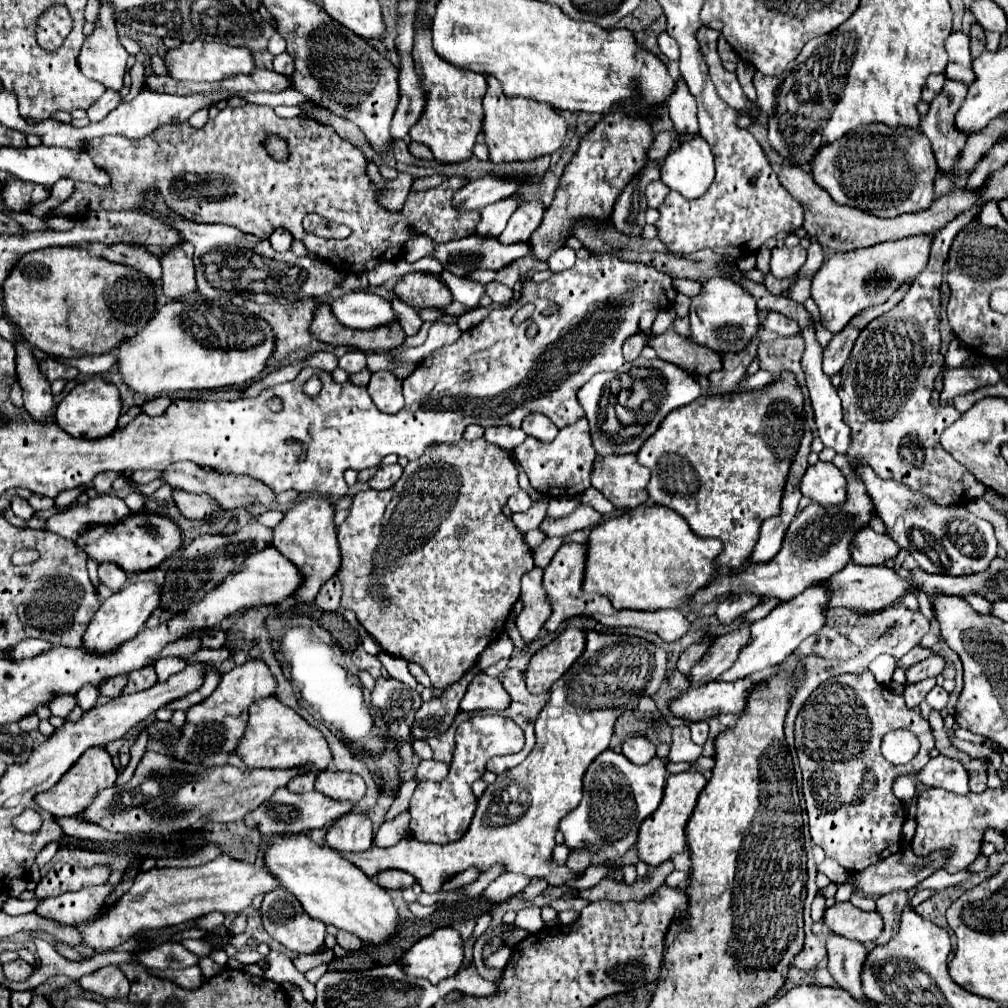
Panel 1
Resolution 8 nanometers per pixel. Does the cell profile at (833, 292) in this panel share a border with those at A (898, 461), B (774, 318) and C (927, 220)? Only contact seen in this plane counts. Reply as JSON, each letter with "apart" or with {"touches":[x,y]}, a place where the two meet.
{"A":{"touches":[928,260]},"B":"apart","C":{"touches":[880,242]}}

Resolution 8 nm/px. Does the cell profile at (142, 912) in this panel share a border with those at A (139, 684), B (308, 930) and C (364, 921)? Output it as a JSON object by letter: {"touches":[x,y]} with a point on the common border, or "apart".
{"A":"apart","B":{"touches":[270,890]},"C":{"touches":[271,875]}}

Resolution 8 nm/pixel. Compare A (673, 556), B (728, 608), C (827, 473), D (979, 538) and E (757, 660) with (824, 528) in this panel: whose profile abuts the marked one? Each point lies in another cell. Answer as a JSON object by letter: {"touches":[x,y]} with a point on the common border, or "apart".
{"A":{"touches":[700,587]},"B":{"touches":[746,592]},"C":{"touches":[846,488]},"D":{"touches":[865,488]},"E":{"touches":[803,589]}}

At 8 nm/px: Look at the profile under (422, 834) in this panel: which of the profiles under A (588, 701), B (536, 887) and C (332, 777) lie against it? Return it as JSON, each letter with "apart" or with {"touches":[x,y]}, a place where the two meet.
{"A":{"touches":[449,841]},"B":"apart","C":"apart"}

